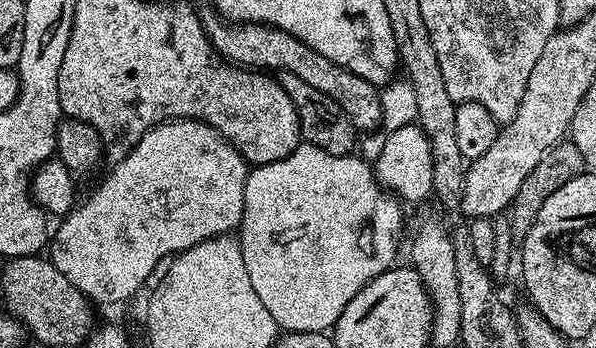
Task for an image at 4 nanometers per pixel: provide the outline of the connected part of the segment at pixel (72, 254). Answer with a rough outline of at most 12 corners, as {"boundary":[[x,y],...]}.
{"boundary":[[164,121],[54,226],[99,305],[238,230],[249,166]]}

